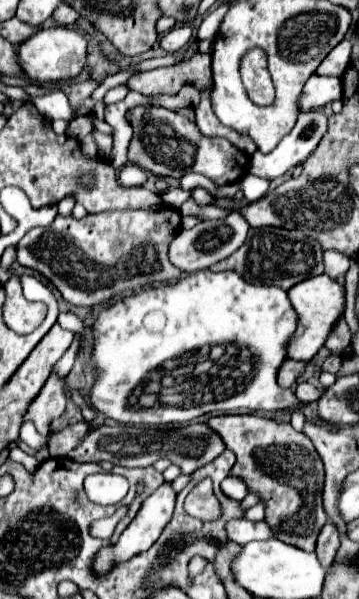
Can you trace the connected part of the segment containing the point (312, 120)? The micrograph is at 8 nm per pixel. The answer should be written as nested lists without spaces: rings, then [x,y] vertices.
[[[320,111],[304,113],[298,117],[296,127],[280,141],[280,145],[272,153],[254,151],[250,157],[248,173],[274,181],[282,177],[292,167],[304,163],[304,159],[318,147],[320,139],[328,129],[328,119]]]

